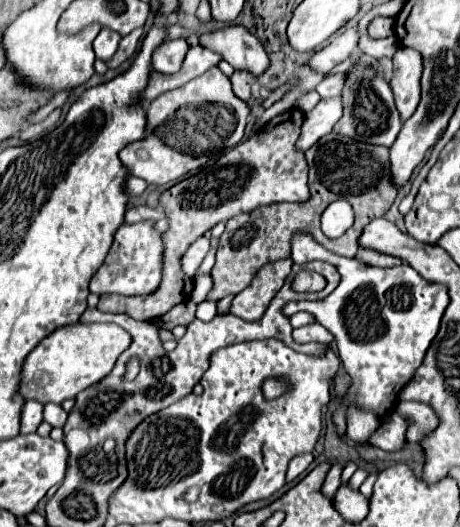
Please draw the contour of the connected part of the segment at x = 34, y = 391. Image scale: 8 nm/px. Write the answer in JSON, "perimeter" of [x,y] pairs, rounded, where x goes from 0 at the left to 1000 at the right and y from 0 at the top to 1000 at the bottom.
{"perimeter":[[[163,613],[133,620],[59,674],[46,704],[41,746],[50,757],[76,757],[93,769],[133,769],[141,757],[163,757],[167,746],[241,708],[254,677],[280,658],[280,651],[280,632],[246,613]]]}

